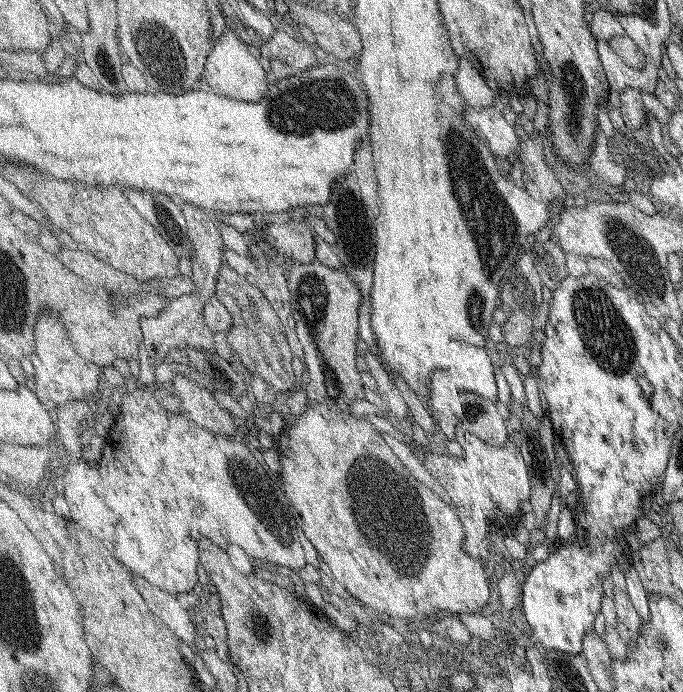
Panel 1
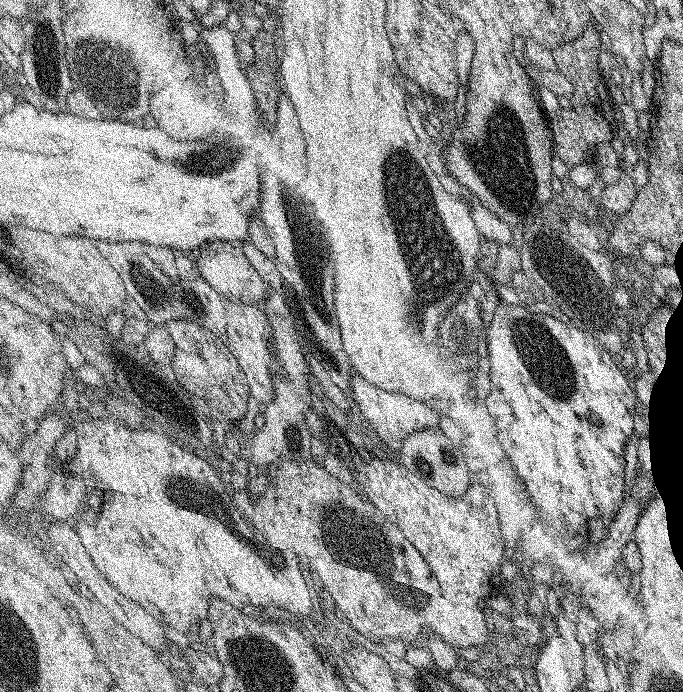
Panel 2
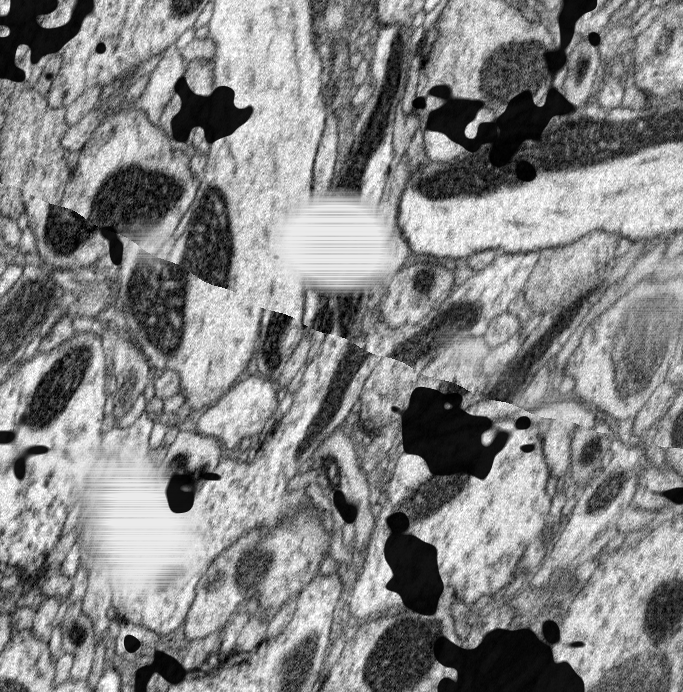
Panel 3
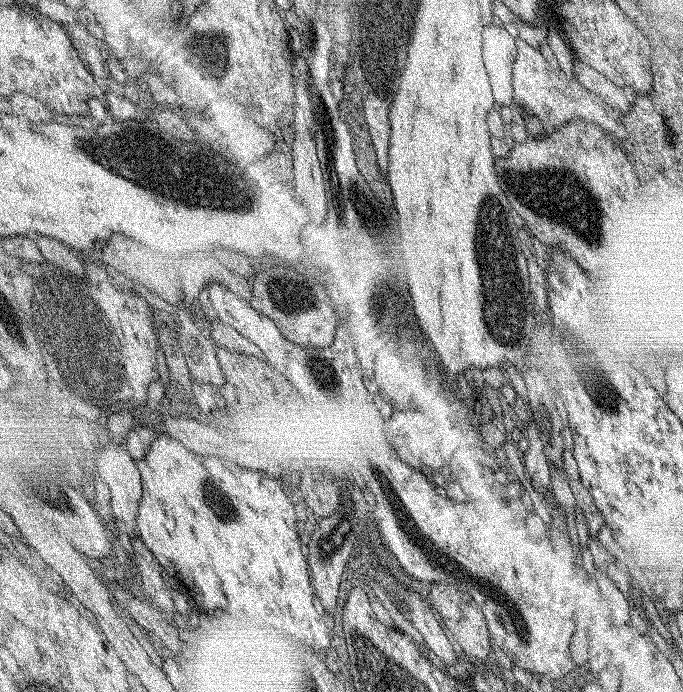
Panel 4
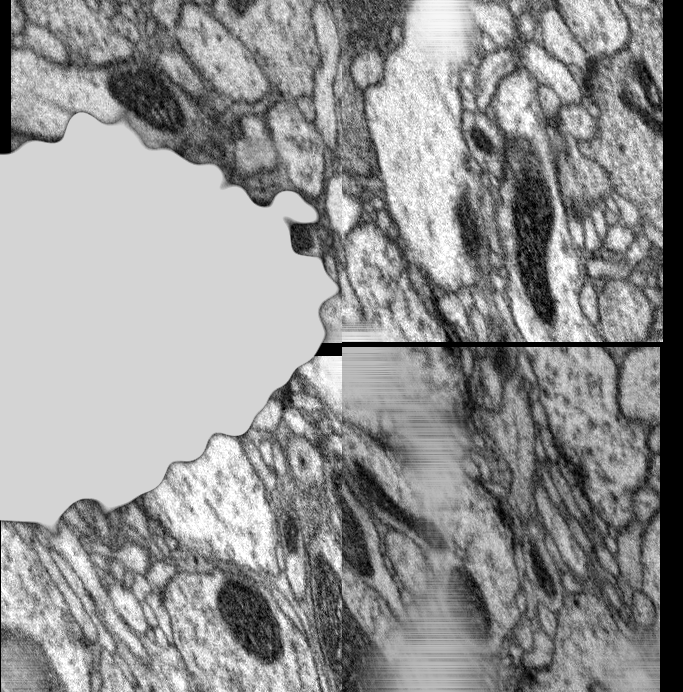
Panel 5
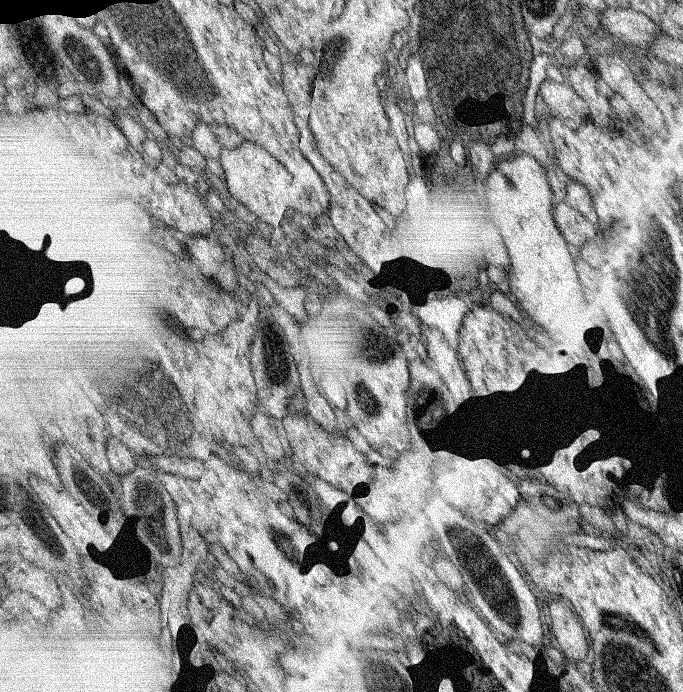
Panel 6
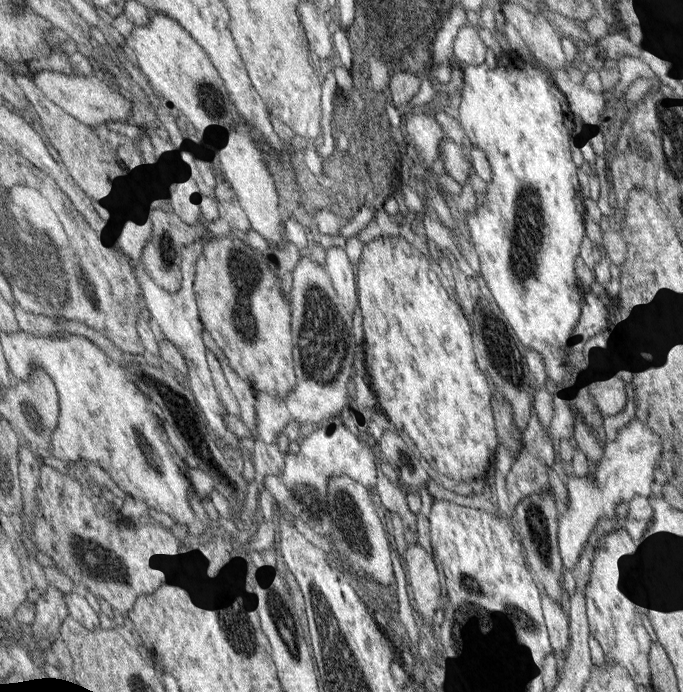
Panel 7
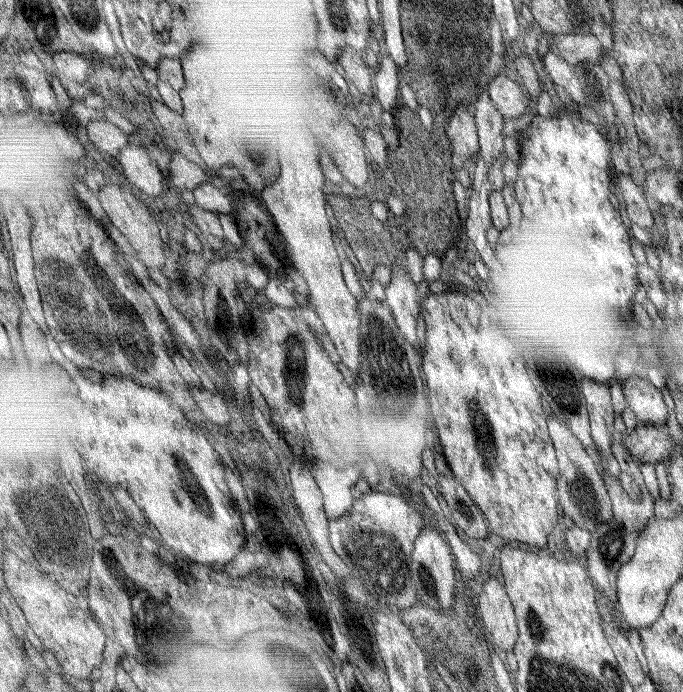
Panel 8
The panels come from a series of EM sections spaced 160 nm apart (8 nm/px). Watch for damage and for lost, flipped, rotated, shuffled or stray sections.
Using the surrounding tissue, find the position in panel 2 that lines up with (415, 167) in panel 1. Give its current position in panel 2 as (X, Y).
(343, 194)

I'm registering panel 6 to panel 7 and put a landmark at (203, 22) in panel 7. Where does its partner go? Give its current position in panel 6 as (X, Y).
(288, 141)

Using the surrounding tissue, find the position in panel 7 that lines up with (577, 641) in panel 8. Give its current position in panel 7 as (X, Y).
(513, 603)

